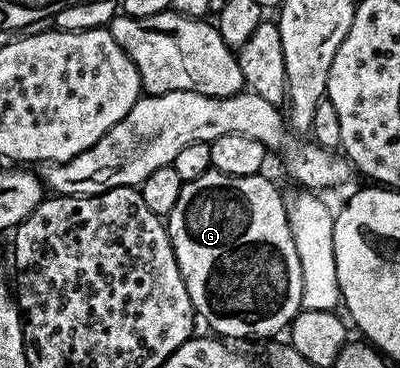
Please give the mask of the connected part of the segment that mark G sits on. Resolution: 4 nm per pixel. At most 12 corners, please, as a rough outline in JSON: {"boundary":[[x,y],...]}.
{"boundary":[[263,174],[184,183],[165,220],[191,305],[228,341],[303,308]]}

